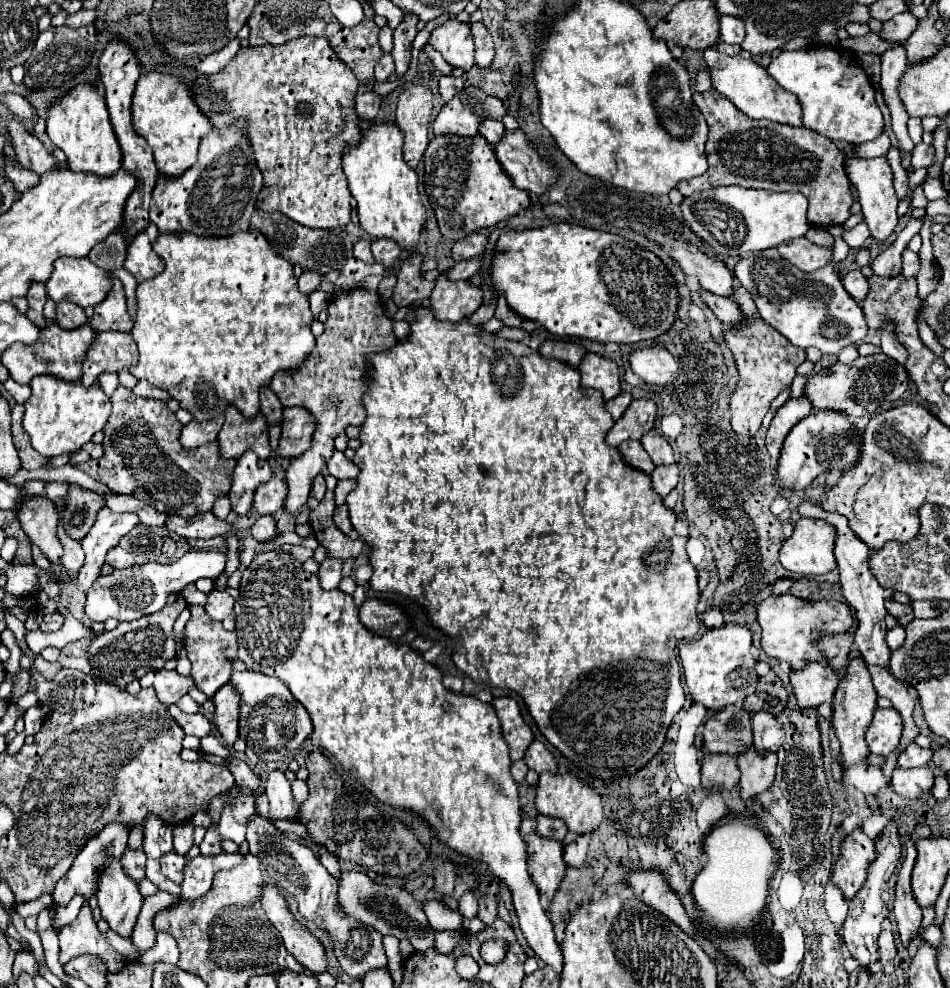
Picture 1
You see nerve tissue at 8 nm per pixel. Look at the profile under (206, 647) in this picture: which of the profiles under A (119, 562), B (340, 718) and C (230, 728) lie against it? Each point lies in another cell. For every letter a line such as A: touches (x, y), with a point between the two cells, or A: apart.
A: apart
B: touches (238, 643)
C: touches (219, 689)

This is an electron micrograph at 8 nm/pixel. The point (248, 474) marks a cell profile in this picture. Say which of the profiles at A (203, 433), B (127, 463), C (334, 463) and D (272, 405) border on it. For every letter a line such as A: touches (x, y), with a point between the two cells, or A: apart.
A: apart
B: touches (232, 476)
C: apart
D: apart

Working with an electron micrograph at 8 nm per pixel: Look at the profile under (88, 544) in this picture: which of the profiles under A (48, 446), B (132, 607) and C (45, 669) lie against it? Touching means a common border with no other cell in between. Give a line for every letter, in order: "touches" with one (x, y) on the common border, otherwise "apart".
A: apart
B: touches (93, 583)
C: apart

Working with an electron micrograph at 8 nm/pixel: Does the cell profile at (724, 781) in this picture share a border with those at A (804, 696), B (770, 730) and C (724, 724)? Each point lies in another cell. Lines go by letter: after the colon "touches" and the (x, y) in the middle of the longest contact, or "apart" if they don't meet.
A: apart
B: apart
C: touches (724, 753)

